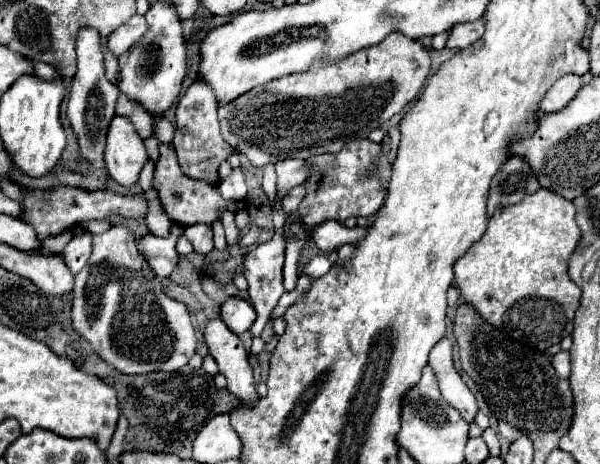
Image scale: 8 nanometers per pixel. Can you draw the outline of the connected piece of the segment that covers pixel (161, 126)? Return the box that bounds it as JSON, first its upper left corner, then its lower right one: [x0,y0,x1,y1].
[157,117,175,141]

